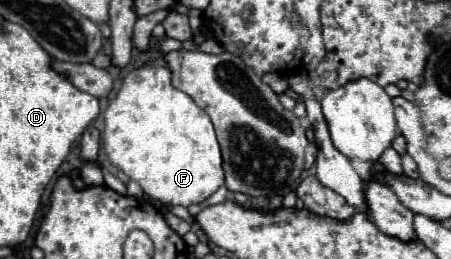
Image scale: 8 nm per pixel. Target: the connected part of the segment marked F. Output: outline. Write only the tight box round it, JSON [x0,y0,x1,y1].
[99,66,225,206]

